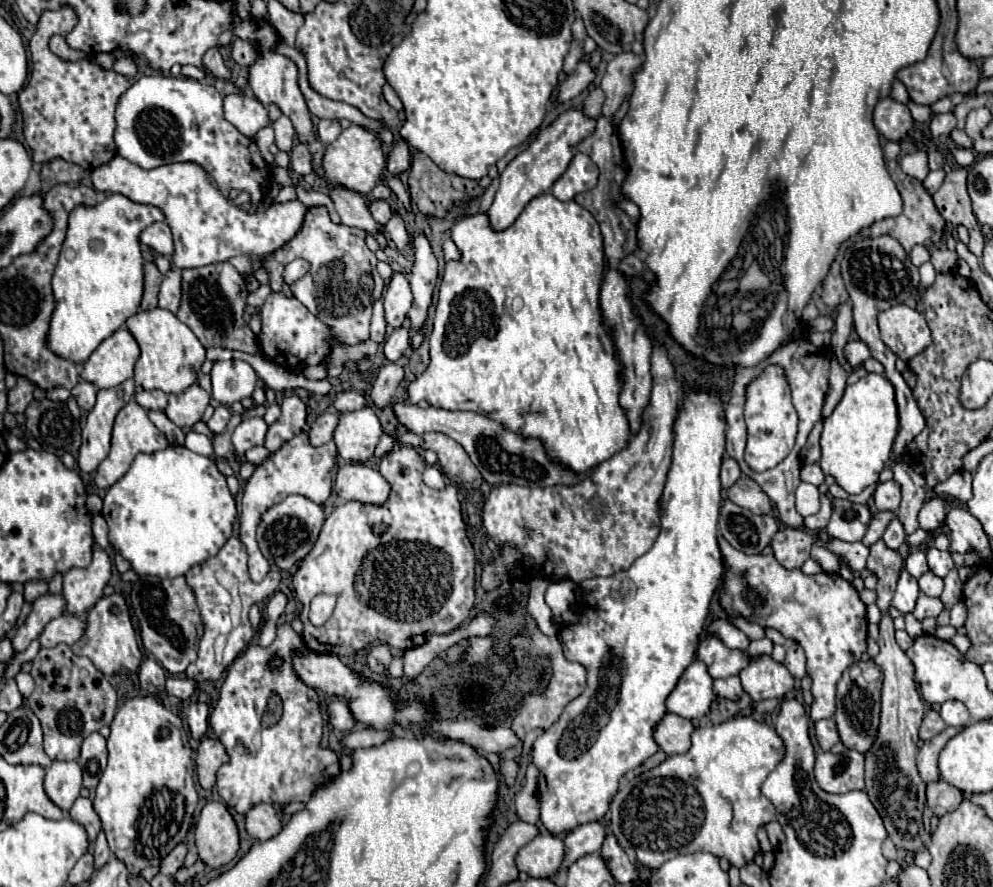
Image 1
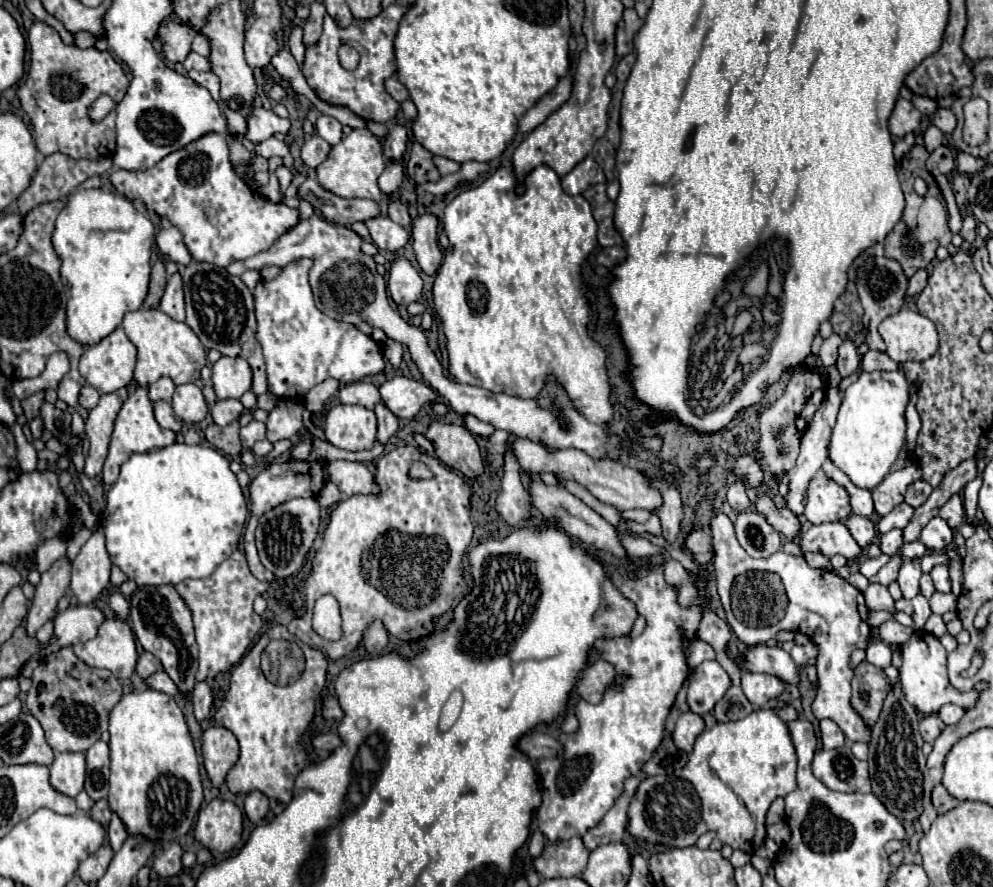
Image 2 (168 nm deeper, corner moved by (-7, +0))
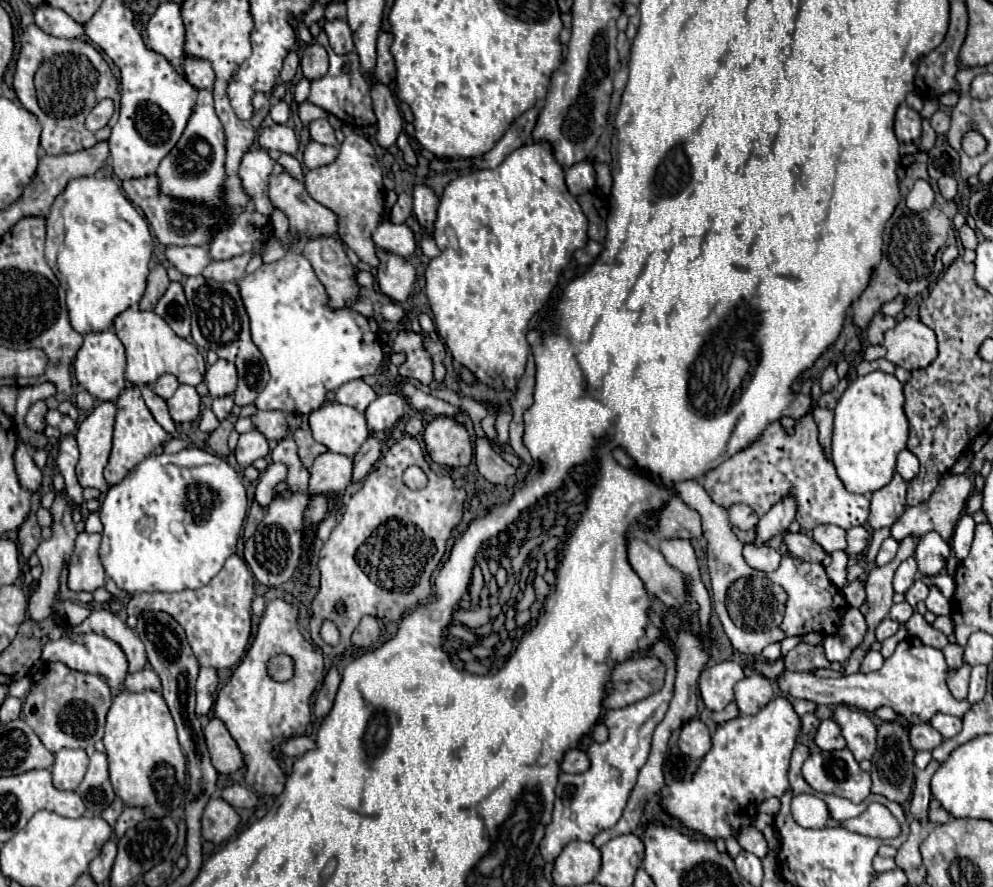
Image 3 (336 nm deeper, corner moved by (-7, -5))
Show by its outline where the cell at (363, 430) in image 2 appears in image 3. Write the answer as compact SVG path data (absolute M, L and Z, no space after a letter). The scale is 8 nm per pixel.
M326 402L310 414L310 430L316 442L328 450L352 458L368 438L366 418L352 406Z

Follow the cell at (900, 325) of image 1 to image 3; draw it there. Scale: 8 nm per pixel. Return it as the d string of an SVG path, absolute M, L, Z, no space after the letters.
M904 318L888 330L884 348L888 350L886 360L906 370L926 368L938 354L936 334L914 318Z

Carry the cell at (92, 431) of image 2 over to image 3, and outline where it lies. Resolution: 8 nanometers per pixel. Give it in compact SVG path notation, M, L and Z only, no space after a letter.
M102 402L78 426L76 432L76 442L80 448L80 460L76 464L78 484L82 488L96 488L102 494L106 494L110 488L102 472L104 466L108 464L108 456L112 448L114 414L116 414L114 402Z

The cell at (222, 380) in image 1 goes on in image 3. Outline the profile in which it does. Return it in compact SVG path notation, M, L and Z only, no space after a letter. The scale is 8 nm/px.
M218 360L210 368L206 368L204 382L206 382L212 398L234 394L236 382L238 382L236 366L232 362L228 362L228 360Z

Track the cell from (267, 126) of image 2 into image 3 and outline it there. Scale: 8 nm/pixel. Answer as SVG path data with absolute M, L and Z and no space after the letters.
M274 124L274 126L262 128L260 136L258 136L258 142L260 142L262 148L272 150L272 152L284 152L284 154L292 154L292 156L298 152L296 134L288 126Z

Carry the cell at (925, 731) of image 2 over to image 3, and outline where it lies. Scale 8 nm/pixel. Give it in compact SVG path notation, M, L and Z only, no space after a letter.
M928 722L926 724L918 724L910 728L910 740L912 740L912 748L916 750L928 750L932 752L936 746L942 744L942 736L940 732L936 732Z

